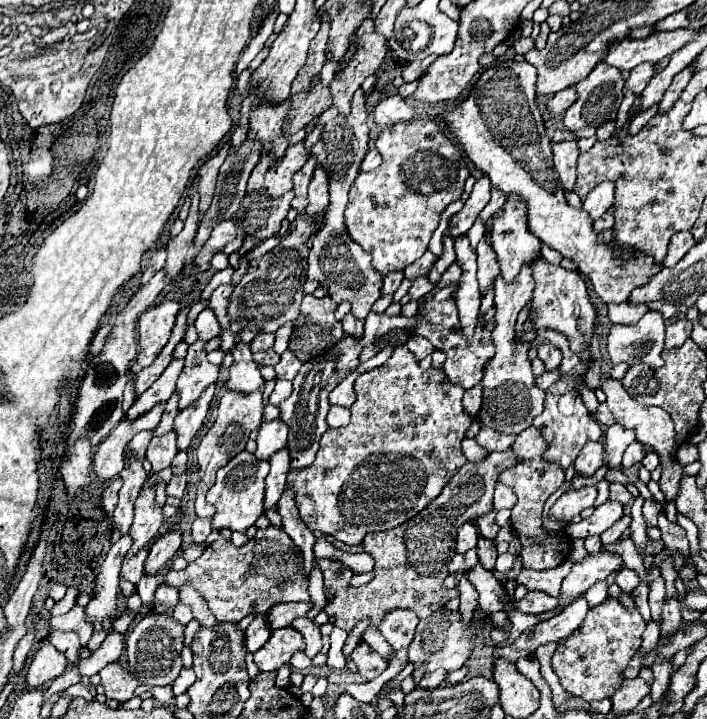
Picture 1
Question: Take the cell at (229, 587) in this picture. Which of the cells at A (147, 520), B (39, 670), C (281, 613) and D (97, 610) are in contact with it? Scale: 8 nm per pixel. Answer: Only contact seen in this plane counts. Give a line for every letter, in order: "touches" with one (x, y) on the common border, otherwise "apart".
A: apart
B: apart
C: touches (287, 602)
D: apart

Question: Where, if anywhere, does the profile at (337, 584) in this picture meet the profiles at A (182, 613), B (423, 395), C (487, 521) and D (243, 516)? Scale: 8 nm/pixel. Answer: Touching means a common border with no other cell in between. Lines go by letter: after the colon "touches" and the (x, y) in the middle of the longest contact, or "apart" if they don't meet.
A: apart
B: touches (421, 510)
C: touches (484, 514)
D: apart

